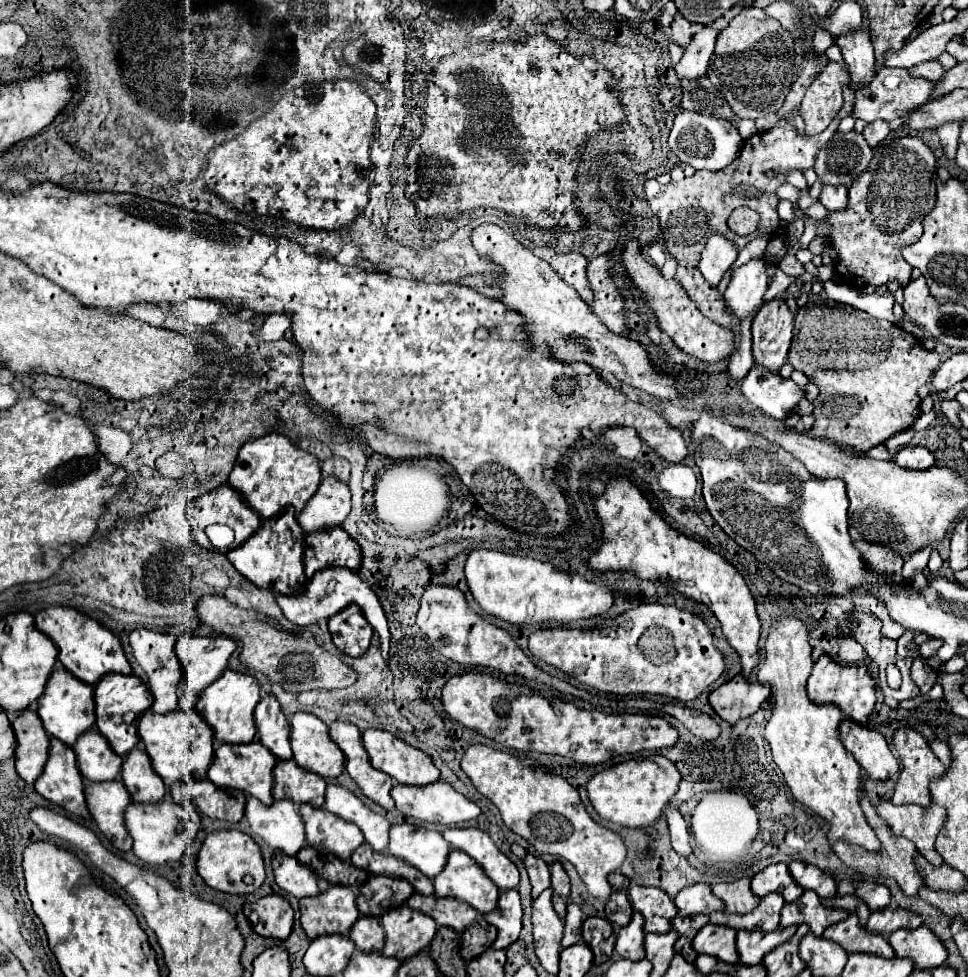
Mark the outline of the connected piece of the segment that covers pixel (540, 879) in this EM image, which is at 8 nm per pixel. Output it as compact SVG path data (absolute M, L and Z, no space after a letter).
M527 854L523 858L523 864L527 868L531 886L533 886L533 898L537 898L545 888L551 886L551 872L549 872L549 864L533 854Z

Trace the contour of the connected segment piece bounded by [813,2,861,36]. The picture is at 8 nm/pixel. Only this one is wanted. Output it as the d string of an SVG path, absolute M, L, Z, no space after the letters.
M843 2L833 16L827 16L823 20L813 18L815 26L821 26L831 32L831 36L839 36L849 32L849 28L861 26L861 8L857 2Z

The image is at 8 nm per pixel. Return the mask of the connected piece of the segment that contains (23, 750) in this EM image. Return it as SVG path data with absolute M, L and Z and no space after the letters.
M25 708L17 714L13 720L13 730L17 738L15 748L15 766L21 778L29 784L33 784L49 756L49 736L45 734L45 728L41 726L41 720L37 718L37 712L33 708Z

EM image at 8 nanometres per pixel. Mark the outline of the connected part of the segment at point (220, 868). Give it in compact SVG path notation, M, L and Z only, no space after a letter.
M241 830L209 832L197 856L197 868L199 868L199 876L205 880L207 886L241 896L255 892L265 880L261 850L255 844L255 840L249 834L243 834Z

